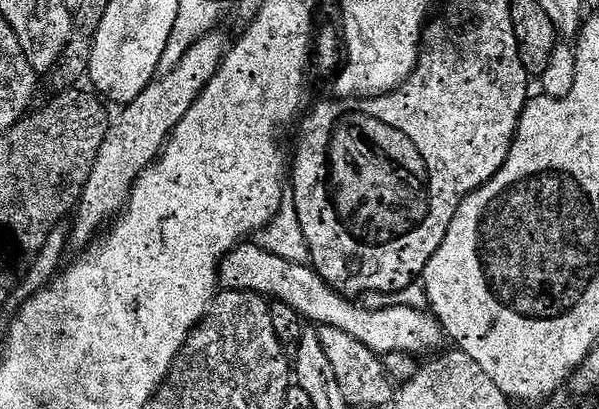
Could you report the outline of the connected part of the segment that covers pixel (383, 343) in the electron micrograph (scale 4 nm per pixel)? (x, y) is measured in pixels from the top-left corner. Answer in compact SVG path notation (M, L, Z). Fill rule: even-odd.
M252 243L237 245L220 261L218 281L225 290L255 293L256 296L273 302L281 301L286 308L313 321L316 327L334 327L338 331L346 331L346 335L352 335L354 339L358 339L358 343L377 355L417 353L418 356L427 358L429 355L439 354L445 348L443 345L446 345L446 334L431 312L395 304L384 310L374 310L371 307L363 309L356 305L360 303L331 289L311 264L287 262L265 249L263 244L248 244Z

